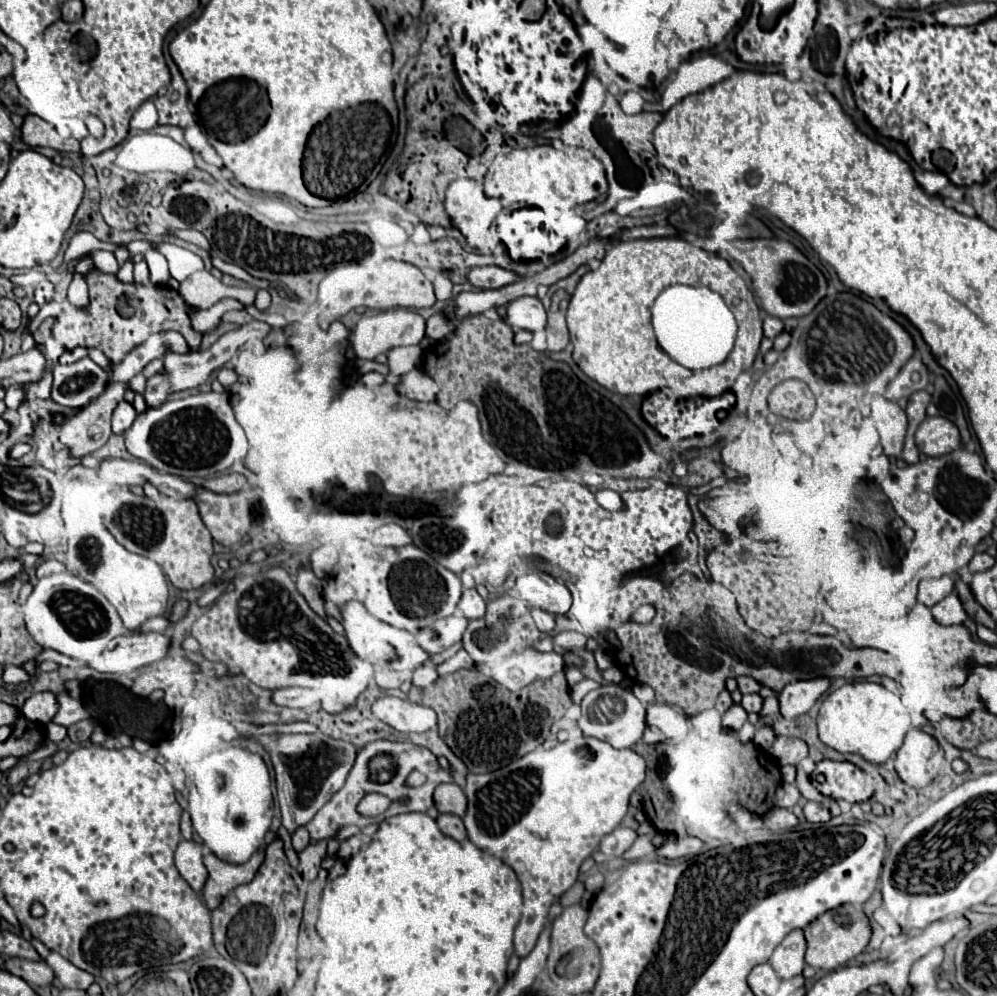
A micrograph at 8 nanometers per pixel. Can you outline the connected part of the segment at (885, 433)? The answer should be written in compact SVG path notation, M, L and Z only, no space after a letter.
M876 396L872 400L870 416L874 418L874 424L880 432L884 454L898 458L902 454L904 434L906 434L906 426L908 426L904 410L896 402Z

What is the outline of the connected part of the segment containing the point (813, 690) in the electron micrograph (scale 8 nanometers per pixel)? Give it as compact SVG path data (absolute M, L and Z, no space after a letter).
M806 680L806 682L794 682L788 684L780 694L780 710L788 718L796 718L800 714L806 714L814 702L828 690L830 680Z

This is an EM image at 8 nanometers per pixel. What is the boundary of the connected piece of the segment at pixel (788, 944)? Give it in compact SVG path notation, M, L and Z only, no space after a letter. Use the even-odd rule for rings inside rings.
M800 930L790 932L782 944L770 956L770 964L782 980L802 974L804 968L804 934Z

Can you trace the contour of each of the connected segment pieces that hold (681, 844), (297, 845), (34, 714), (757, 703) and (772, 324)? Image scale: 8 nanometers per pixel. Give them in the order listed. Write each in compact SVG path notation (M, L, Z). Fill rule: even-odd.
M680 836L680 838L672 838L668 840L662 848L656 850L658 856L674 860L674 858L682 858L682 856L690 856L690 854L698 854L702 850L702 842L698 838L692 836Z
M300 826L292 832L292 846L296 852L302 852L308 846L308 842L310 842L310 836L308 836L308 830L304 826Z
M36 692L22 706L22 714L38 724L48 724L56 716L56 712L58 700L54 692Z
M746 694L746 696L742 696L742 708L750 714L750 712L760 712L760 708L762 708L762 698L758 696L758 694Z
M766 316L764 318L764 336L766 338L774 340L782 332L782 328L784 328L784 324L782 324L780 318L774 318L774 316Z

